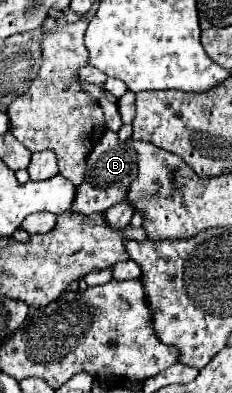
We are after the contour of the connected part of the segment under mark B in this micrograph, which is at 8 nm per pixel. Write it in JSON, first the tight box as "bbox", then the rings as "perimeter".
{"bbox":[69,132,137,216],"perimeter":[[[105,132],[99,142],[95,144],[93,152],[87,158],[87,172],[85,172],[85,180],[83,184],[77,186],[75,192],[75,200],[71,204],[69,212],[79,212],[83,216],[91,216],[91,214],[103,214],[107,208],[111,208],[113,204],[123,202],[125,192],[131,184],[131,180],[137,176],[137,154],[129,148],[127,142],[119,142],[115,132]]]}

